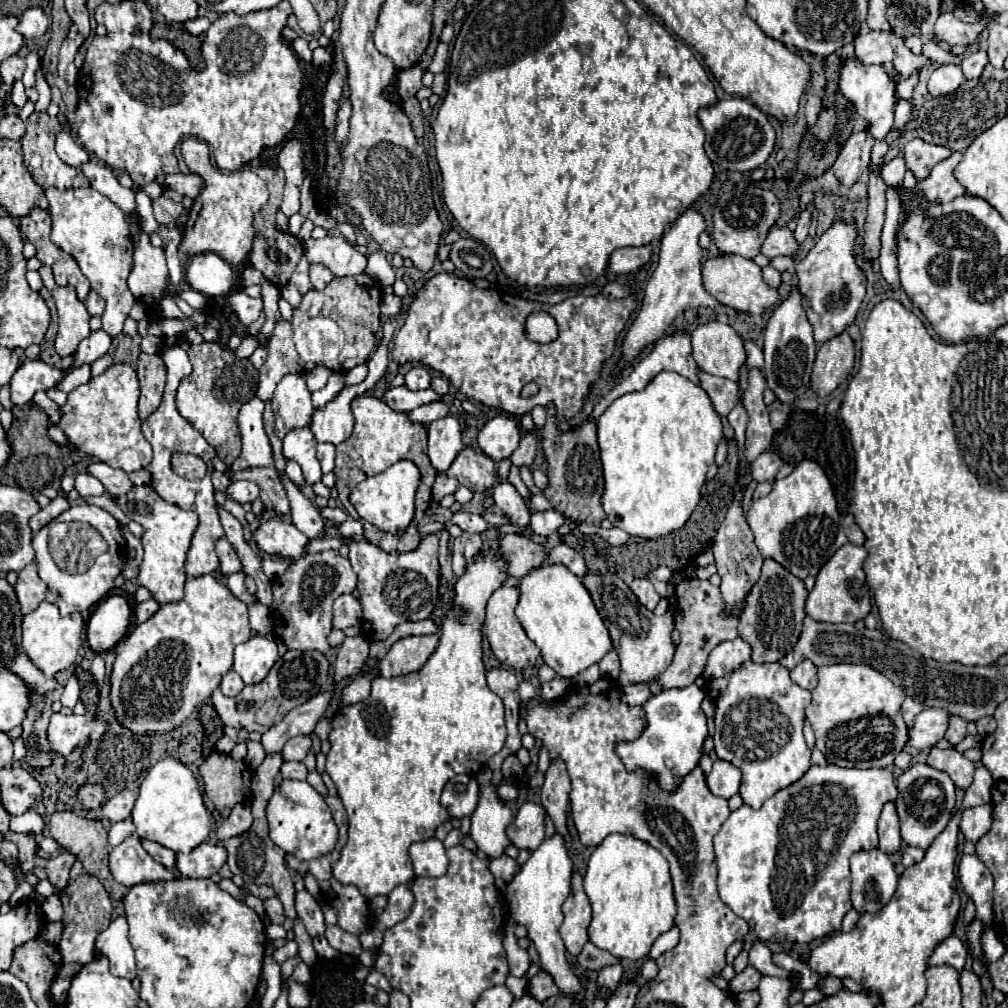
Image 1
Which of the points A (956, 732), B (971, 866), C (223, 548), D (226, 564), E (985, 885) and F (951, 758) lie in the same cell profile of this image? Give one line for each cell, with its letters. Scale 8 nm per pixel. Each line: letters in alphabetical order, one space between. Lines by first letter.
A
B E
C D
F

